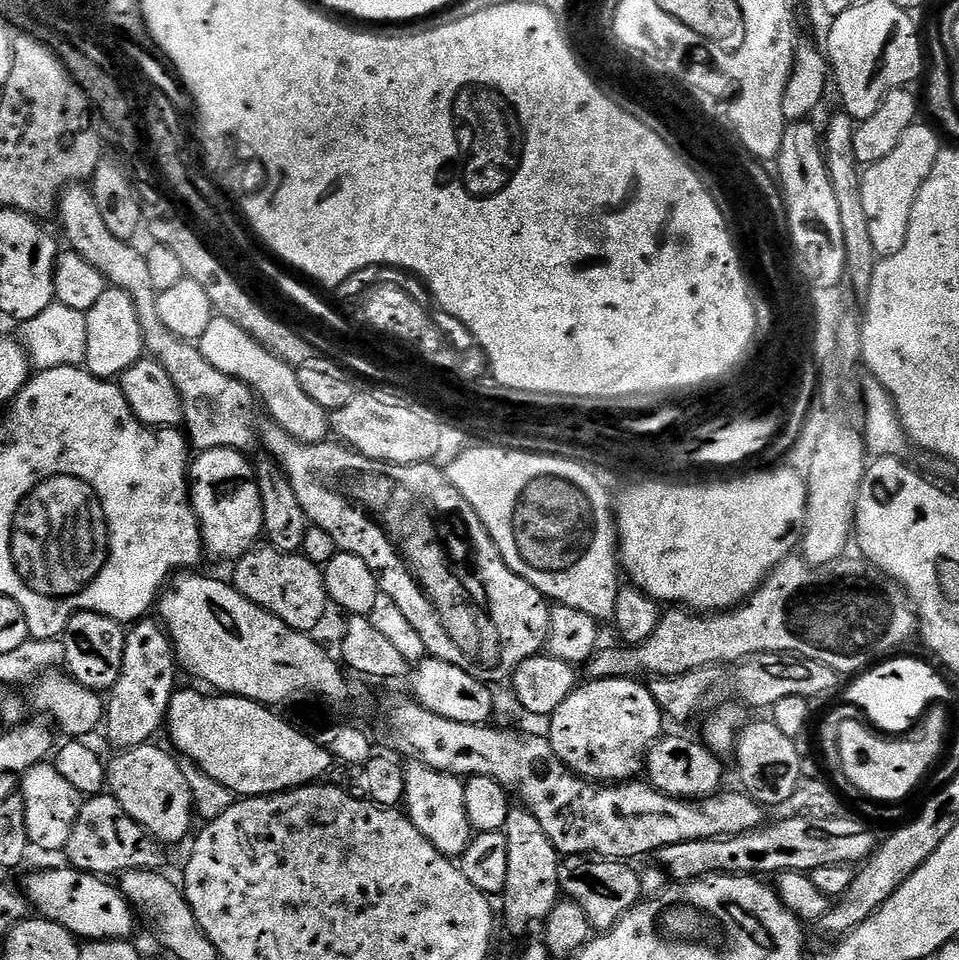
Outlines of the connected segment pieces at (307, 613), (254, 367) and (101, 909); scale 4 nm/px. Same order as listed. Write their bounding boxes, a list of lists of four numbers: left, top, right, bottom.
[[231,546,330,633],[198,315,330,444],[26,867,137,942]]

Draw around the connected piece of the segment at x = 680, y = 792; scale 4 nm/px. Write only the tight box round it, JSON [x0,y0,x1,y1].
[646,735,724,802]

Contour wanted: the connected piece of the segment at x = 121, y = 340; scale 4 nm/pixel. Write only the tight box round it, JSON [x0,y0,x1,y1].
[83,287,145,381]

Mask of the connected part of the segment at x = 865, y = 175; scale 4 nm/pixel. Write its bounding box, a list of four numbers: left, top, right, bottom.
[860,123,942,257]

